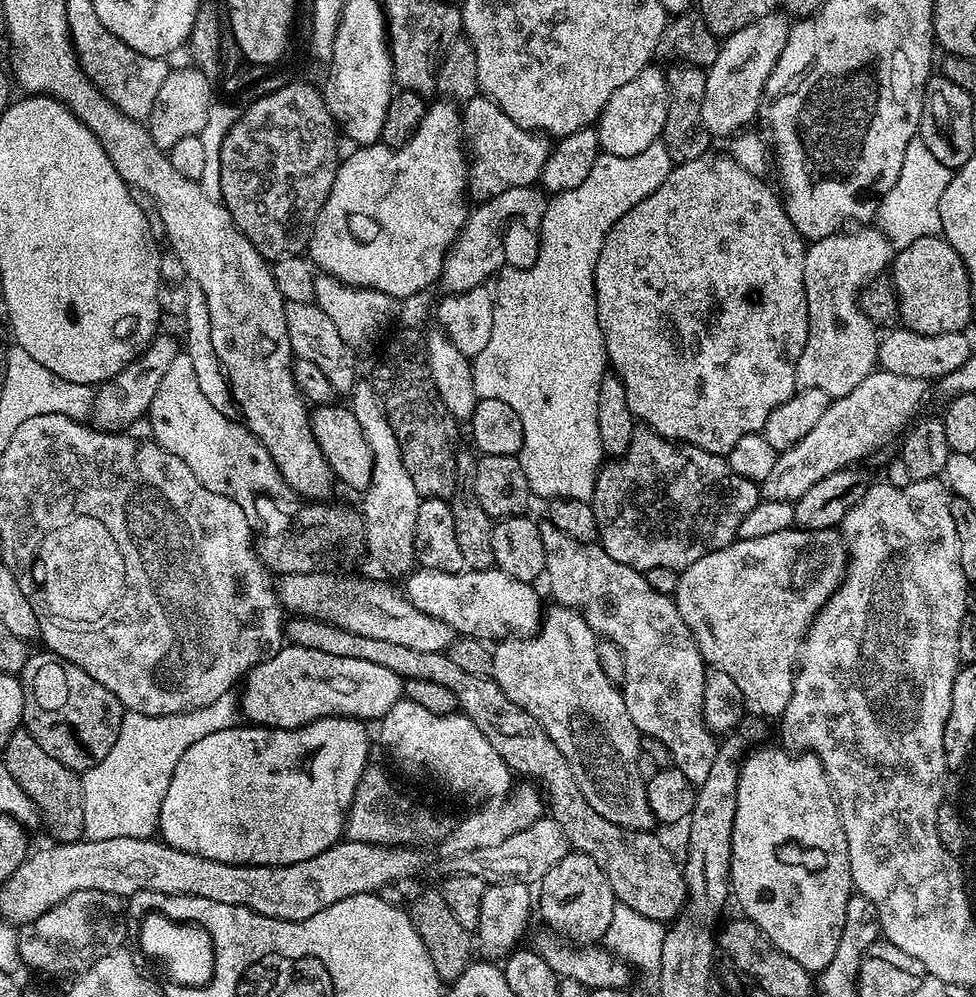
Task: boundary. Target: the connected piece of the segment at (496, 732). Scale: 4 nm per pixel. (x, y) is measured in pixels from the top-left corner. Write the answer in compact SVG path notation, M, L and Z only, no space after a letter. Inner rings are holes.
M292 618L286 624L288 644L306 646L306 650L323 650L325 654L334 654L337 658L362 658L362 662L375 662L385 670L394 670L407 680L429 680L446 686L454 693L460 703L459 711L486 734L486 742L498 750L502 762L512 769L517 777L527 778L542 789L547 811L551 819L562 826L569 845L575 851L586 854L598 862L598 870L606 874L619 903L646 914L661 922L672 922L685 911L688 903L688 887L684 881L681 861L672 857L672 852L656 837L655 831L643 832L630 830L602 818L590 802L578 790L574 774L570 774L570 762L562 758L562 750L550 742L550 734L522 706L510 702L502 694L502 686L491 676L479 676L462 670L449 656L448 652L430 650L410 650L410 646L398 646L395 642L386 642L386 638L366 638L350 630L330 624L327 620L315 618Z

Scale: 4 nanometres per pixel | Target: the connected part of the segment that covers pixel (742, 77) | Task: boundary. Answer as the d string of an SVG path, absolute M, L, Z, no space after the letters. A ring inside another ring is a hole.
M777 10L766 14L766 18L758 18L758 22L750 22L750 26L742 26L742 30L723 37L718 50L718 58L714 58L714 62L706 70L708 73L706 94L702 102L702 122L706 125L708 131L712 133L713 137L731 137L733 134L747 129L751 125L748 123L755 116L757 119L758 113L762 108L764 87L774 70L774 66L778 62L778 58L782 54L782 50L786 46L789 27L789 17L783 11Z

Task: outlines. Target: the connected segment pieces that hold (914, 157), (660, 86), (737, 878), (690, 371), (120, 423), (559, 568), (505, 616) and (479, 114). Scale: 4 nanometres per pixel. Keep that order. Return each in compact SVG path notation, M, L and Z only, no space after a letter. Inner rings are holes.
M917 138L910 142L910 146L906 146L906 158L902 158L902 174L898 174L898 182L894 182L894 186L890 186L890 190L880 200L875 218L879 230L890 241L893 249L910 246L910 242L918 242L918 238L941 235L940 203L952 174L953 169L942 166L942 162L930 154L926 142Z
M659 63L647 64L639 74L630 78L626 86L618 86L610 94L610 102L600 111L600 119L594 127L601 149L610 156L642 154L646 146L657 143L664 135L666 118L670 110L667 71Z
M780 746L764 747L749 751L740 766L730 888L744 911L741 913L756 923L782 954L790 954L794 962L818 974L830 966L838 950L842 926L846 926L846 902L854 894L846 830L842 830L836 795L820 759L812 752L793 754Z
M709 150L690 162L676 164L672 173L666 178L666 182L662 182L662 186L658 186L658 190L654 190L654 194L650 194L650 198L642 198L642 202L638 202L638 206L626 210L626 214L622 214L622 218L618 218L618 222L614 222L614 226L606 234L604 245L598 254L598 266L594 270L594 286L596 287L596 309L600 319L600 329L604 335L604 345L608 351L608 362L611 371L619 376L621 382L626 386L626 402L630 402L632 415L636 417L641 425L651 428L653 432L664 436L668 440L674 440L682 444L693 444L715 456L727 457L728 452L734 450L734 445L740 439L746 438L746 434L763 433L766 418L770 418L770 414L774 410L778 410L778 406L782 406L782 402L789 400L798 391L796 386L798 358L802 358L802 350L806 346L806 338L808 337L808 307L806 306L806 290L804 289L804 250L806 241L794 226L794 222L790 222L790 218L784 209L783 199L778 195L777 189L775 187L772 189L767 184L769 181L765 177L750 174L750 170L744 170L742 166L738 166L738 162L727 151L716 151Z
M158 334L148 344L148 347L140 353L114 378L104 381L96 388L96 397L92 407L90 424L101 432L123 433L131 424L136 424L147 417L150 406L154 402L154 394L158 394L158 385L162 383L162 377L166 375L166 369L174 362L174 358L182 355L182 344L172 336Z
M546 518L539 521L542 534L542 546L546 546L546 581L552 591L552 600L574 608L583 616L585 622L595 630L597 637L612 640L622 650L626 658L626 678L622 685L626 710L630 710L630 718L634 718L634 726L643 735L658 738L670 750L673 765L686 774L692 784L699 786L706 782L710 770L714 767L714 758L718 747L717 737L706 726L706 718L702 716L702 686L706 665L686 622L682 622L682 614L678 614L678 606L671 595L659 592L651 584L649 577L630 566L622 566L622 562L614 562L610 554L600 547L599 543L583 544L570 534L562 534L558 526L554 526Z
M495 566L481 572L465 570L454 574L417 567L402 584L404 595L418 610L446 622L461 637L483 642L535 636L539 632L542 607L534 589L532 584L510 578Z
M483 94L463 101L462 123L470 149L468 191L473 197L480 196L476 198L485 201L502 194L502 190L531 188L539 181L542 166L546 166L554 145L547 135L518 126L518 122L498 106L498 102Z

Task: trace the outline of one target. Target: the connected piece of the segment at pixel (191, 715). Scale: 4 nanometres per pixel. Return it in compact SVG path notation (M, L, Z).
M228 695L214 698L214 702L206 702L206 706L165 716L125 711L110 754L80 776L84 836L90 840L155 837L160 826L162 798L166 798L178 758L182 758L198 738L224 730L224 714L228 716Z

